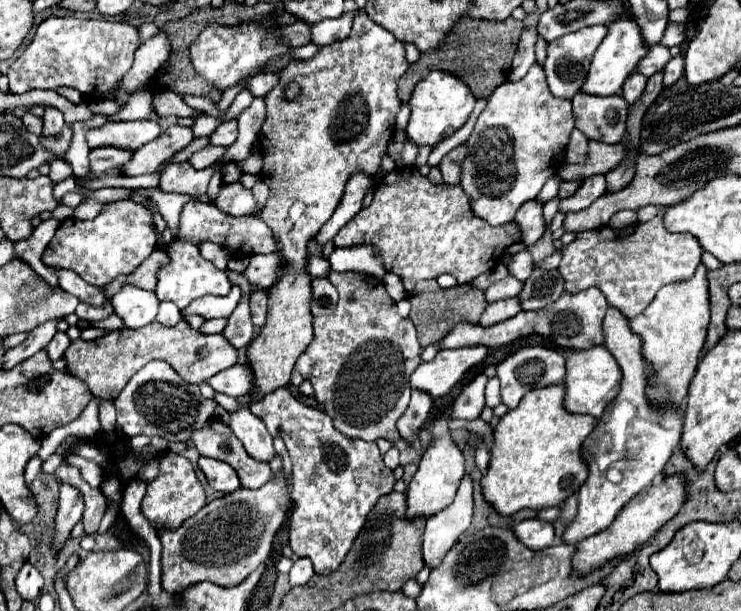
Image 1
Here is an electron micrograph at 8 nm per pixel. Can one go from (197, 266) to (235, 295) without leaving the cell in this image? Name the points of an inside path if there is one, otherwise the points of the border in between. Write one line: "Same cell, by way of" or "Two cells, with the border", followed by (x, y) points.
Two cells, with the border (182, 312), (191, 304), (191, 302), (193, 302), (196, 299), (202, 298), (206, 295), (229, 295), (233, 286)

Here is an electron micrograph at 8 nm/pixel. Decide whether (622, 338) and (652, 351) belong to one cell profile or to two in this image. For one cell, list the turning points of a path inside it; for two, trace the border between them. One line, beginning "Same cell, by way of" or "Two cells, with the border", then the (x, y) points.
Two cells, with the border (629, 320), (631, 331), (641, 338), (641, 353), (645, 358), (646, 364), (650, 366), (646, 388), (647, 399), (657, 407), (675, 406), (683, 409)

